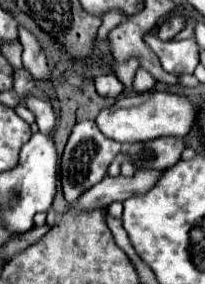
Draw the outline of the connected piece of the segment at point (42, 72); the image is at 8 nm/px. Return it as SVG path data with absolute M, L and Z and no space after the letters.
M19 26L19 42L23 46L25 68L33 74L35 80L47 80L49 68L47 68L47 60L45 60L45 50L43 50L39 38L33 32L29 32L27 28Z

